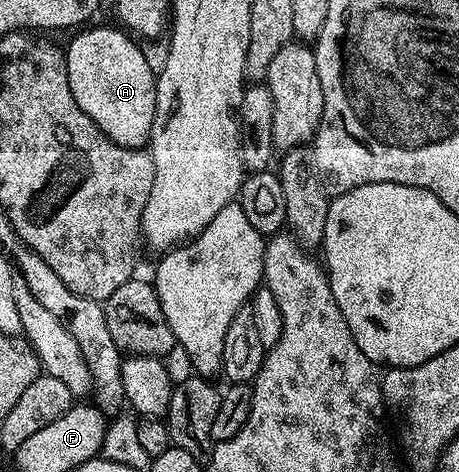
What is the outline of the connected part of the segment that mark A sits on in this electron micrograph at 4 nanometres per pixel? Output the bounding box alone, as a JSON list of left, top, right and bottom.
[65,25,157,150]

